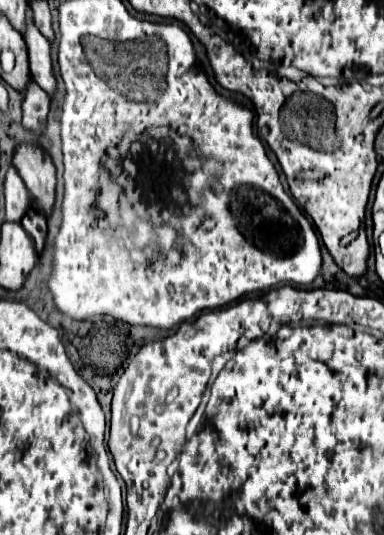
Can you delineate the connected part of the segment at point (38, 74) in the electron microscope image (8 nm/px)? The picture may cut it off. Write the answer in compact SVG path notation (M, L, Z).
M26 19L24 23L26 23L24 41L26 41L26 47L28 47L30 75L48 95L52 95L54 89L56 89L56 79L52 75L50 41L38 31L38 27L36 27L36 23L32 23L32 19Z

